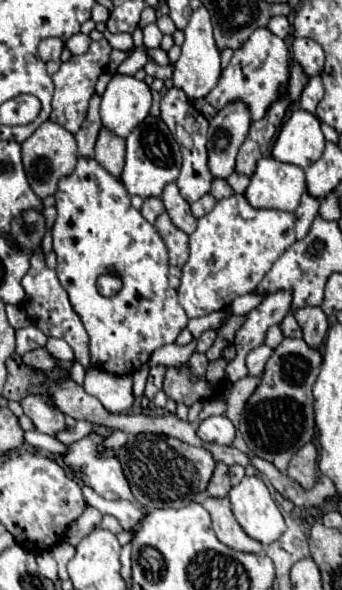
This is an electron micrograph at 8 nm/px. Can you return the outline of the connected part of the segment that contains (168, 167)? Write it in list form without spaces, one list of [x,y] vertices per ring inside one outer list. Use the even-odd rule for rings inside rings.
[[[147,115],[127,137],[127,157],[121,173],[121,181],[125,183],[129,195],[139,197],[159,197],[167,183],[177,181],[181,169],[181,151],[177,141],[173,139],[167,125],[153,115]]]

